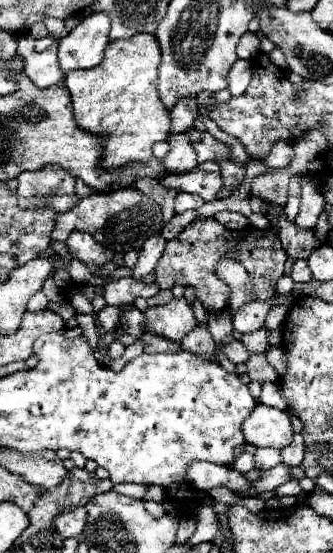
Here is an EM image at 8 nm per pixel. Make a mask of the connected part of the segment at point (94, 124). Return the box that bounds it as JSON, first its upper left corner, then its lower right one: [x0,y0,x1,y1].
[66,34,170,170]

